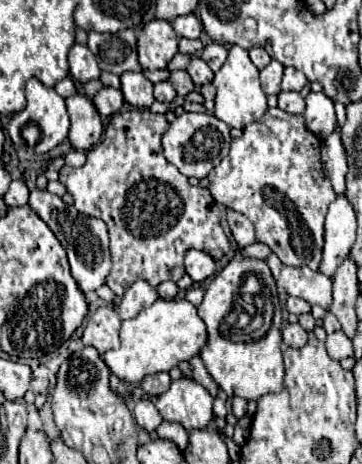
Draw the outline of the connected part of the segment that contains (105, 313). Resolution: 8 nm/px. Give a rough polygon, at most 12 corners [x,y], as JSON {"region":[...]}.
{"region":[[111,306],[89,318],[81,340],[99,354],[119,346],[121,318]]}

